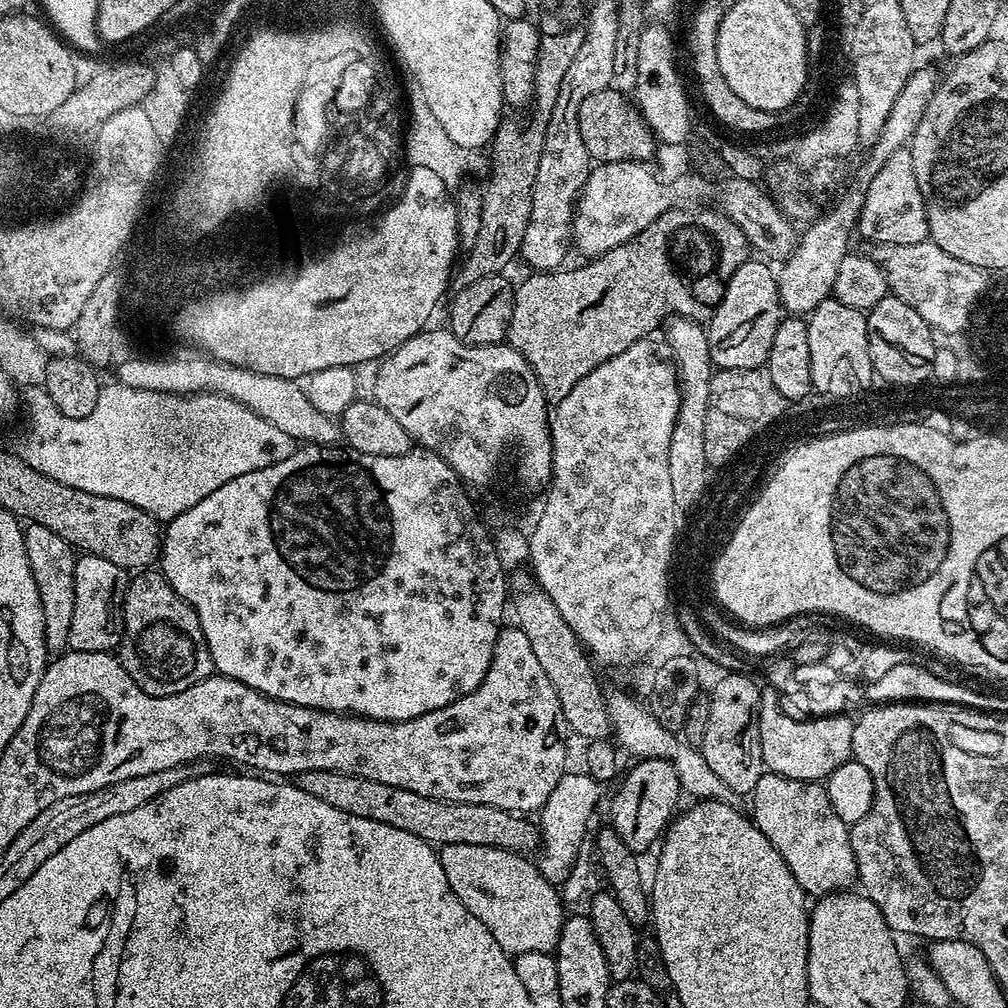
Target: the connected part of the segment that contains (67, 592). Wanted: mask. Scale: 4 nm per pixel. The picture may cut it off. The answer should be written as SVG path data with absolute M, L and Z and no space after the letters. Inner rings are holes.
M29 523L24 528L24 541L26 558L30 562L30 574L34 574L34 582L38 586L38 598L42 598L44 637L49 649L67 649L70 621L74 619L74 570L78 559L77 553L72 545L66 542L66 538L58 538L54 530L34 523Z

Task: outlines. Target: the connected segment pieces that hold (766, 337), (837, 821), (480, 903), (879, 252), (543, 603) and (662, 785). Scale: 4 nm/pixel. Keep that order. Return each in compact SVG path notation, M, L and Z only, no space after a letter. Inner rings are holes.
M749 258L723 285L724 297L713 307L706 324L708 349L717 369L750 370L764 368L768 363L770 342L782 319L777 273L768 269L760 258Z
M765 771L750 794L750 819L758 826L758 830L762 830L762 834L766 834L766 838L770 838L774 850L782 854L786 866L790 866L790 874L798 878L798 886L802 886L809 897L830 896L851 889L851 884L857 883L856 859L848 837L849 825L844 824L838 814L834 814L834 806L830 806L828 790L823 783L795 780Z
M446 844L439 849L442 870L446 870L446 882L450 882L450 890L458 894L458 902L494 934L494 942L502 946L502 950L515 958L518 954L530 954L531 951L552 952L560 940L562 926L566 919L564 904L560 901L557 885L540 873L540 869L527 855L502 850L494 846L470 846L469 844Z
M931 238L922 242L916 242L913 245L890 245L869 243L866 249L866 255L874 261L883 270L885 281L888 283L888 292L897 296L902 302L906 302L906 306L914 306L914 310L918 310L918 314L922 314L922 318L926 318L926 322L937 333L945 332L950 336L954 332L960 332L969 327L970 317L968 316L968 308L972 307L972 301L976 300L976 296L990 288L988 282L989 273L985 269L978 266L970 266L970 262L962 262L958 258L953 258L951 254L946 254L946 250L942 250L942 246L938 246Z
M531 571L511 573L508 580L508 603L504 606L504 619L509 625L518 627L526 638L530 638L530 650L534 650L534 658L538 658L538 666L546 670L546 678L554 686L558 694L558 702L562 706L564 720L573 733L584 736L585 741L602 740L611 733L612 726L604 701L605 689L600 688L596 672L592 669L593 661L586 653L579 638L566 626L566 618L558 614L558 606L542 590Z
M650 757L637 759L633 764L629 772L627 769L623 773L619 781L620 789L612 800L610 827L618 834L618 838L622 838L622 842L626 842L626 846L630 846L632 852L643 854L652 843L655 845L663 837L677 815L682 791L678 774L669 760Z

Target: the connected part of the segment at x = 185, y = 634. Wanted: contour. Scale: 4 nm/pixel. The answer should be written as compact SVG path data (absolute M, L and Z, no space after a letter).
M156 570L141 571L128 581L124 592L124 632L120 635L118 655L126 674L146 694L155 696L178 694L214 672L198 614Z

